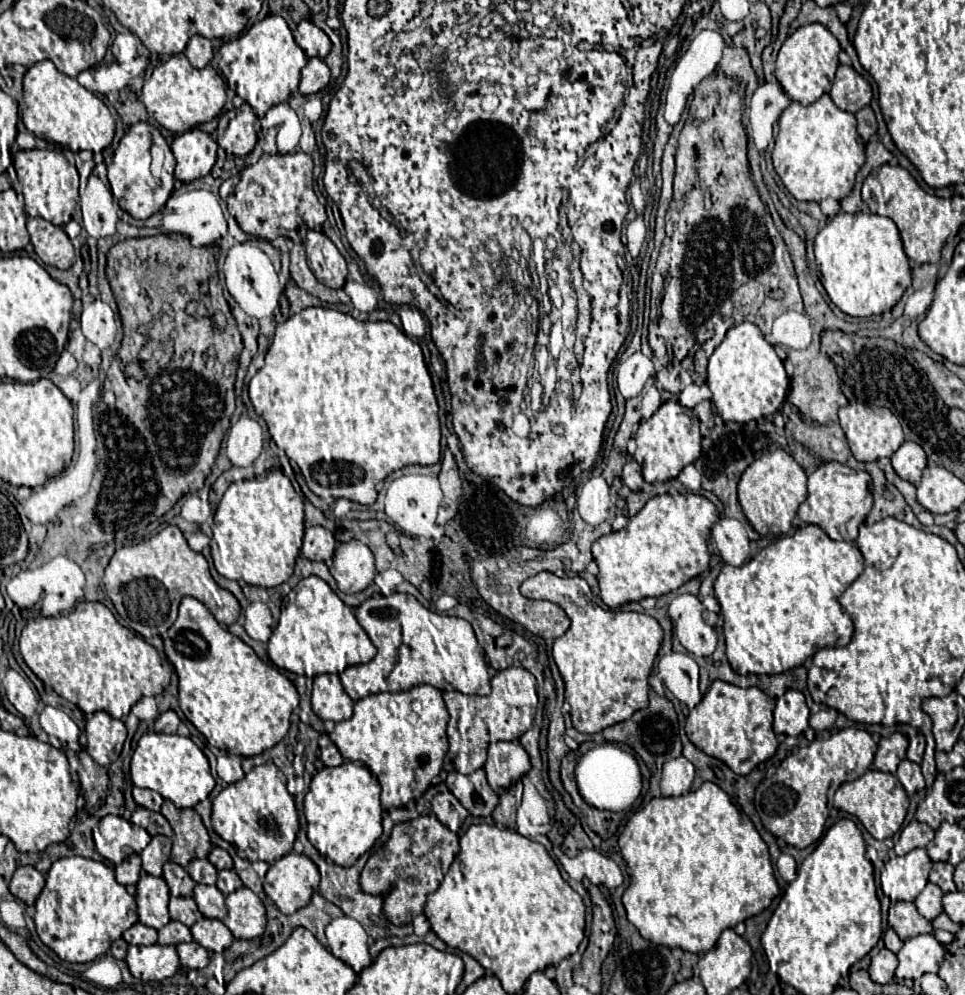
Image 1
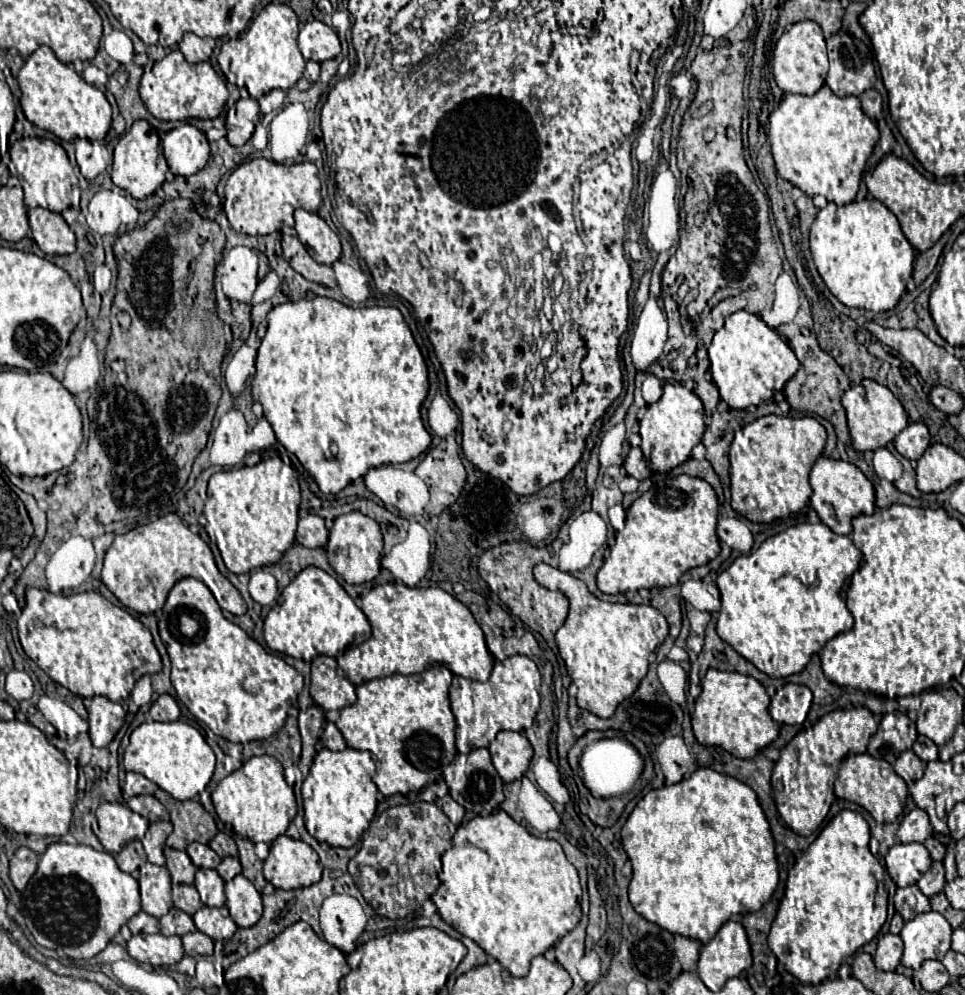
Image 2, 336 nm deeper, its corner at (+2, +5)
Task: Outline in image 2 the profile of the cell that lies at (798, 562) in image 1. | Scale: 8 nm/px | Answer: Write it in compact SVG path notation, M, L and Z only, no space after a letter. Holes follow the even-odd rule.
M797 524L781 534L767 538L755 552L735 558L735 562L717 576L721 592L721 610L717 634L743 658L753 662L769 678L783 678L801 672L813 654L831 638L853 628L853 616L845 606L845 592L853 572L861 564L861 550L849 536L831 532L825 524Z

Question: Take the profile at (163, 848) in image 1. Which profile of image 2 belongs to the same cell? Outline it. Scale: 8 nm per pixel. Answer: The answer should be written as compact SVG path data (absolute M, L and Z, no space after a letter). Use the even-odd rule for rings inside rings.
M153 822L149 824L149 830L143 838L143 848L145 848L145 854L147 854L147 860L151 864L157 864L157 866L165 866L165 856L163 856L163 846L165 846L165 840L167 836L171 834L173 826L171 822Z

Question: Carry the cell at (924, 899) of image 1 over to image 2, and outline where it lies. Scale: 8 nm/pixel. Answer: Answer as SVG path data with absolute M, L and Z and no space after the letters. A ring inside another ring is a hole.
M933 862L931 868L923 874L923 878L917 882L917 886L927 898L939 894L943 890L943 886L945 886L945 868L943 868L943 864Z

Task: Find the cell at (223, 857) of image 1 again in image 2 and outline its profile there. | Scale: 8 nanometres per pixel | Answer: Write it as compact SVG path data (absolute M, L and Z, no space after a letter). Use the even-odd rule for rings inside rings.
M219 832L219 834L209 842L209 846L211 846L211 850L215 850L221 858L225 858L225 856L237 856L237 844L235 844L235 840L229 838L229 836L223 834L223 832Z

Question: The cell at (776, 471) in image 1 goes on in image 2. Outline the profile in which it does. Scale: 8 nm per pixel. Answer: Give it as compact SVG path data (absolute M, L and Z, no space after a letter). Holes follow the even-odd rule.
M763 416L735 434L731 460L731 506L751 522L773 522L799 512L809 496L809 470L827 440L825 428L811 416Z

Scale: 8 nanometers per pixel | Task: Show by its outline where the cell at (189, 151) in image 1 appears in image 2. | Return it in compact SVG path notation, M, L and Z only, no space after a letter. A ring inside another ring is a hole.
M181 124L167 132L161 140L163 154L167 154L169 170L175 176L191 176L205 168L209 160L207 136L193 124Z

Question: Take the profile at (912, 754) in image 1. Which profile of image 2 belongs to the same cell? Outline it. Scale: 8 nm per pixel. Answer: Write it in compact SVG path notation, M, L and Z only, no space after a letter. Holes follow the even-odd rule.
M917 736L915 744L913 744L913 752L923 760L923 762L931 762L939 758L939 748L933 740L929 740L927 736Z

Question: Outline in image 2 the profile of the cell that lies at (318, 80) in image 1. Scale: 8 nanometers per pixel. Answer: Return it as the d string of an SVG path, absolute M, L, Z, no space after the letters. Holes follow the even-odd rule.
M309 60L301 78L299 78L299 82L297 82L297 88L299 90L309 90L317 82L317 78L319 78L319 62Z

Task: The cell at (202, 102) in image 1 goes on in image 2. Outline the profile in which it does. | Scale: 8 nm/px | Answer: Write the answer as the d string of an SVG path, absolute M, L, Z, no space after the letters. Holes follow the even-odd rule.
M179 50L169 52L163 60L155 62L141 78L141 100L145 108L157 118L167 122L183 122L191 118L213 120L221 114L227 102L227 82L223 76L213 70L209 62L189 64Z

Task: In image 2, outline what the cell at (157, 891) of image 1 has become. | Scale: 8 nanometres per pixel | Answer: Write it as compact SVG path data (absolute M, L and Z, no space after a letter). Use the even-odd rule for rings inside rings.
M145 862L139 868L139 888L141 888L141 904L143 910L155 918L165 916L171 908L171 878L165 866L155 866Z

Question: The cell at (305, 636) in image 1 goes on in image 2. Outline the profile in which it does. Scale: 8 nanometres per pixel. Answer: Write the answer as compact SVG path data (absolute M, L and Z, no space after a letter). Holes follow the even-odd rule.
M305 568L281 592L277 604L265 616L263 636L273 652L311 662L321 654L335 658L347 646L365 642L371 636L371 626L361 608L357 608L333 576L321 568Z

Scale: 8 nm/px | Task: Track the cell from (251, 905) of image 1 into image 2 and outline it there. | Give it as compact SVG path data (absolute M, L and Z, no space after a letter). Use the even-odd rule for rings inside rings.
M243 874L235 876L235 880L225 884L225 896L227 896L227 910L237 926L249 928L257 924L257 920L263 914L261 894Z

